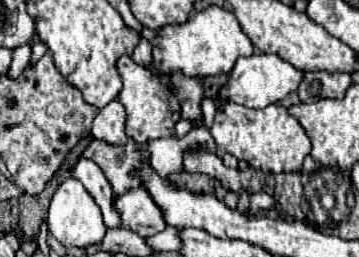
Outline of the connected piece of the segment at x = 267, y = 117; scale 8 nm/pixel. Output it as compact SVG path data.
M231 101L219 105L211 135L221 151L247 161L253 169L265 173L299 173L303 159L311 151L311 141L305 129L295 117L281 105L269 105L265 109L249 109Z

